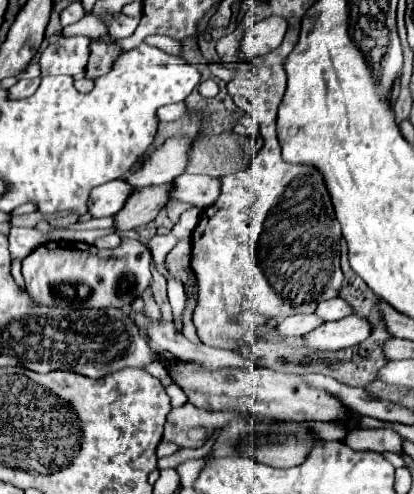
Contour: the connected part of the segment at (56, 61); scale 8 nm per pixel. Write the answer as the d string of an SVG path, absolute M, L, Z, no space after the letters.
M73 36L59 38L55 44L49 44L41 54L41 72L77 76L87 66L91 42L93 40L89 36Z

